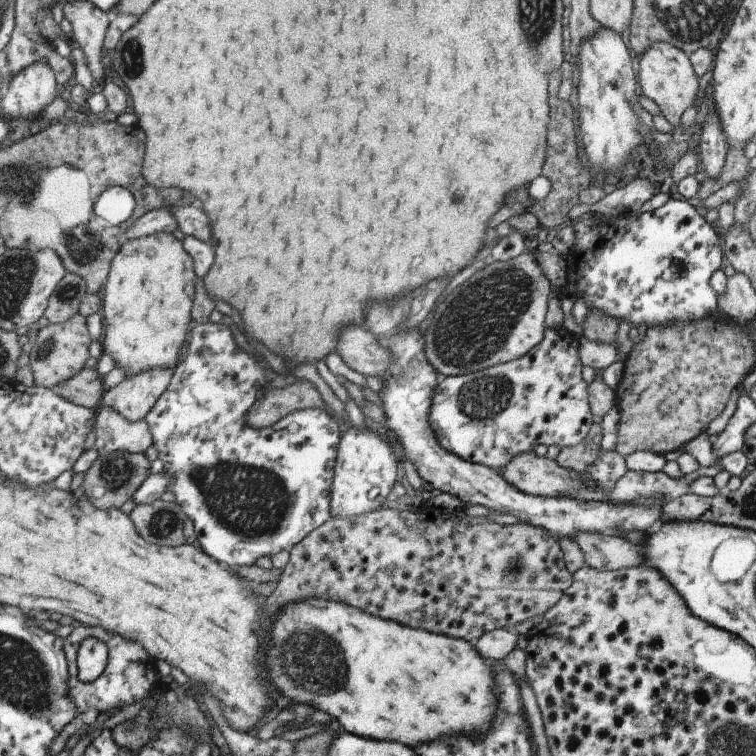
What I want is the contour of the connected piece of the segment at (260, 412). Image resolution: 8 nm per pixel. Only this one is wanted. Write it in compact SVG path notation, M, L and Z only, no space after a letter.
M303 380L285 388L269 388L269 392L249 412L249 424L257 430L265 430L301 410L327 408L321 392L315 384Z

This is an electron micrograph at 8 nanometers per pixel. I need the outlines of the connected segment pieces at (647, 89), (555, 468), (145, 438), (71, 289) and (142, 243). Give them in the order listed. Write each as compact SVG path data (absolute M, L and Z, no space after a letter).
M655 42L643 54L637 56L635 74L637 74L637 82L641 86L643 96L647 96L651 102L655 102L659 106L661 116L665 116L665 120L673 128L679 128L681 126L681 122L679 122L681 112L685 108L697 104L697 98L703 88L703 82L693 72L689 56L681 48L677 48L669 42Z
M519 454L499 472L523 494L539 498L557 498L569 490L585 488L585 484L577 480L577 474L567 472L555 460L537 458L535 454Z
M101 406L97 412L97 452L99 456L111 454L145 454L145 450L155 444L149 420L131 422L119 410L111 406Z
M69 272L65 280L59 282L55 294L51 296L51 304L47 308L47 318L51 324L67 324L73 316L77 316L79 306L83 306L89 294L89 284L83 276Z
M153 234L139 240L123 240L121 252L113 260L109 282L105 286L105 340L103 348L115 360L117 368L125 368L125 378L133 378L147 370L173 368L179 362L181 348L189 336L189 324L193 318L195 302L195 264L191 254L183 248L183 240L177 240L173 234Z

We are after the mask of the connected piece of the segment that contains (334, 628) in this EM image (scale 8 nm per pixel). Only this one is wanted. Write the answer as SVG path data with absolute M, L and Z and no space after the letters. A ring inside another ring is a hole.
M311 598L283 608L273 626L273 642L269 640L265 654L269 674L271 678L275 676L275 686L283 696L291 698L297 706L311 706L329 714L335 726L343 726L351 734L377 742L397 740L415 746L419 742L431 742L441 734L481 732L489 728L497 710L497 698L491 692L497 674L489 672L475 644L431 630L411 628L329 598ZM343 660L347 662L347 682L339 688L341 668L345 668Z

